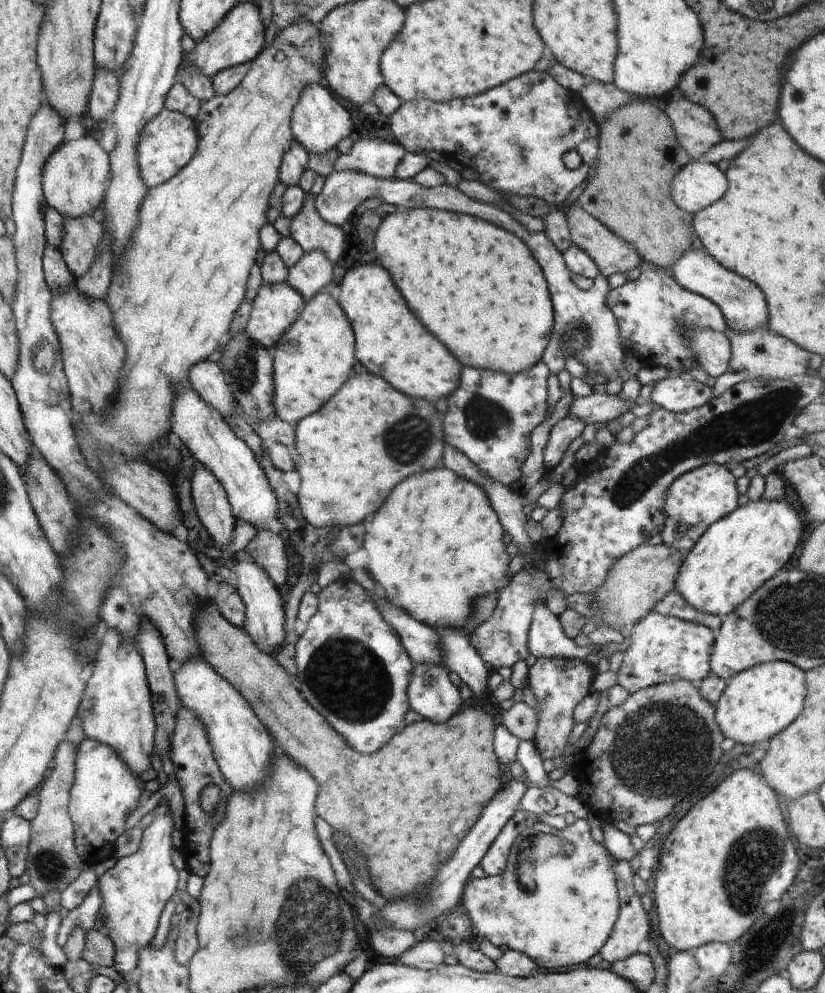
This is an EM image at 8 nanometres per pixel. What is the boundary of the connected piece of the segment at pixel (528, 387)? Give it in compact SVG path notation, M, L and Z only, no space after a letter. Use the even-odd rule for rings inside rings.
M542 360L517 374L464 366L458 388L446 398L448 409L442 415L445 442L510 489L518 482L520 466L528 458L530 432L548 416L549 376Z

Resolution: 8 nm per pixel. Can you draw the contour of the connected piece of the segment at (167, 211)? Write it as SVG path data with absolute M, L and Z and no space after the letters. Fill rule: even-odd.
M300 16L298 22L294 22L292 26L284 28L282 32L276 34L272 44L267 46L260 52L260 54L251 61L251 68L248 74L234 87L234 90L228 94L220 95L214 94L208 102L202 102L200 112L195 118L196 132L198 132L198 148L190 162L178 174L175 174L168 182L160 186L149 187L147 196L144 197L143 205L140 206L140 222L136 226L136 230L132 232L130 242L120 250L117 250L118 257L116 259L116 269L113 271L112 284L108 291L105 301L112 310L114 315L114 326L117 332L120 332L119 338L124 342L124 346L128 346L128 362L124 362L124 384L120 390L120 402L118 406L112 410L110 414L110 424L104 424L104 416L96 416L96 414L76 414L73 421L76 426L76 440L80 442L80 450L84 450L84 458L88 462L88 466L98 474L102 482L102 488L114 496L112 486L106 482L106 470L104 464L100 460L100 472L98 472L98 456L102 456L102 446L110 446L114 450L122 450L124 454L132 456L139 456L156 442L156 440L171 437L172 428L172 414L175 398L181 394L181 390L185 387L188 380L188 372L190 368L204 360L204 358L213 358L217 353L217 349L227 341L228 330L232 324L234 312L238 310L238 306L244 300L246 294L246 285L249 279L250 269L252 264L256 262L258 249L261 245L259 240L259 232L262 226L267 223L266 212L268 212L268 200L270 194L274 190L274 186L278 184L280 174L280 163L282 156L286 150L290 150L296 144L296 140L290 128L290 118L292 118L292 108L296 106L300 92L304 90L308 84L320 84L324 78L324 48L322 48L322 38L320 38L320 24L312 24L308 18Z

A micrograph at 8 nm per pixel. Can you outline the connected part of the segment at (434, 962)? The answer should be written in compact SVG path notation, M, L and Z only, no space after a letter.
M419 940L412 948L402 952L395 962L415 969L430 970L444 964L444 952L438 940Z

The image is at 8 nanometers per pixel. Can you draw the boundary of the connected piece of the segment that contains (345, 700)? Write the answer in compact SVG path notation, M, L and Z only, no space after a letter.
M343 577L321 587L317 597L316 612L308 621L306 631L297 638L295 644L300 696L316 712L322 714L326 722L356 752L366 755L375 753L405 726L404 715L411 709L406 690L412 680L415 663L402 646L398 634L382 618L375 602L352 578Z

